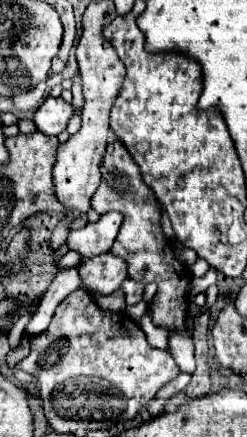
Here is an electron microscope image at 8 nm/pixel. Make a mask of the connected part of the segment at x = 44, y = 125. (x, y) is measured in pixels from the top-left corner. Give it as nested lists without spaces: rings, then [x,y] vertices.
[[[48,97],[36,111],[34,123],[38,131],[46,135],[60,135],[66,129],[72,115],[74,115],[72,103],[66,103],[62,97]]]

